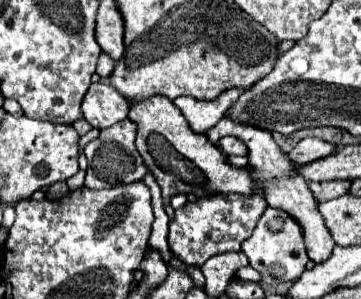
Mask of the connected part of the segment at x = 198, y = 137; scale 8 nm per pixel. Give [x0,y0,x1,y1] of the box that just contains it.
[128,98,264,206]

